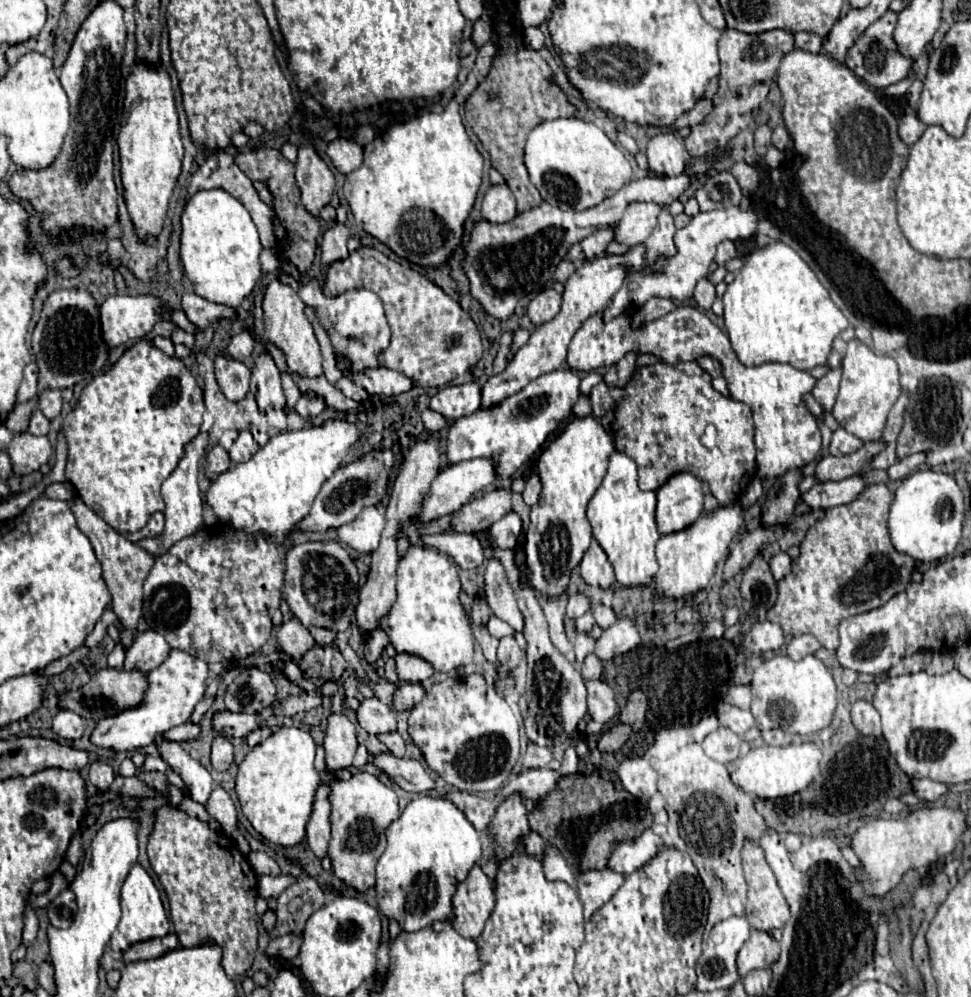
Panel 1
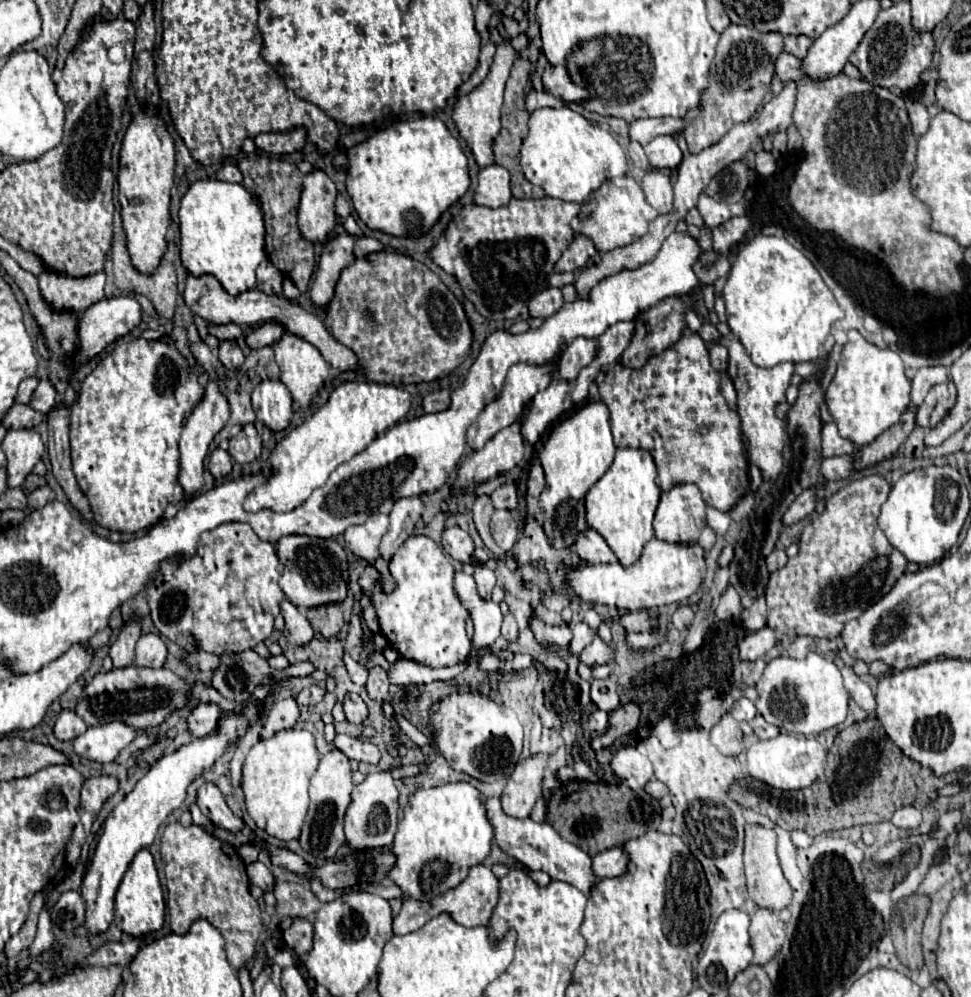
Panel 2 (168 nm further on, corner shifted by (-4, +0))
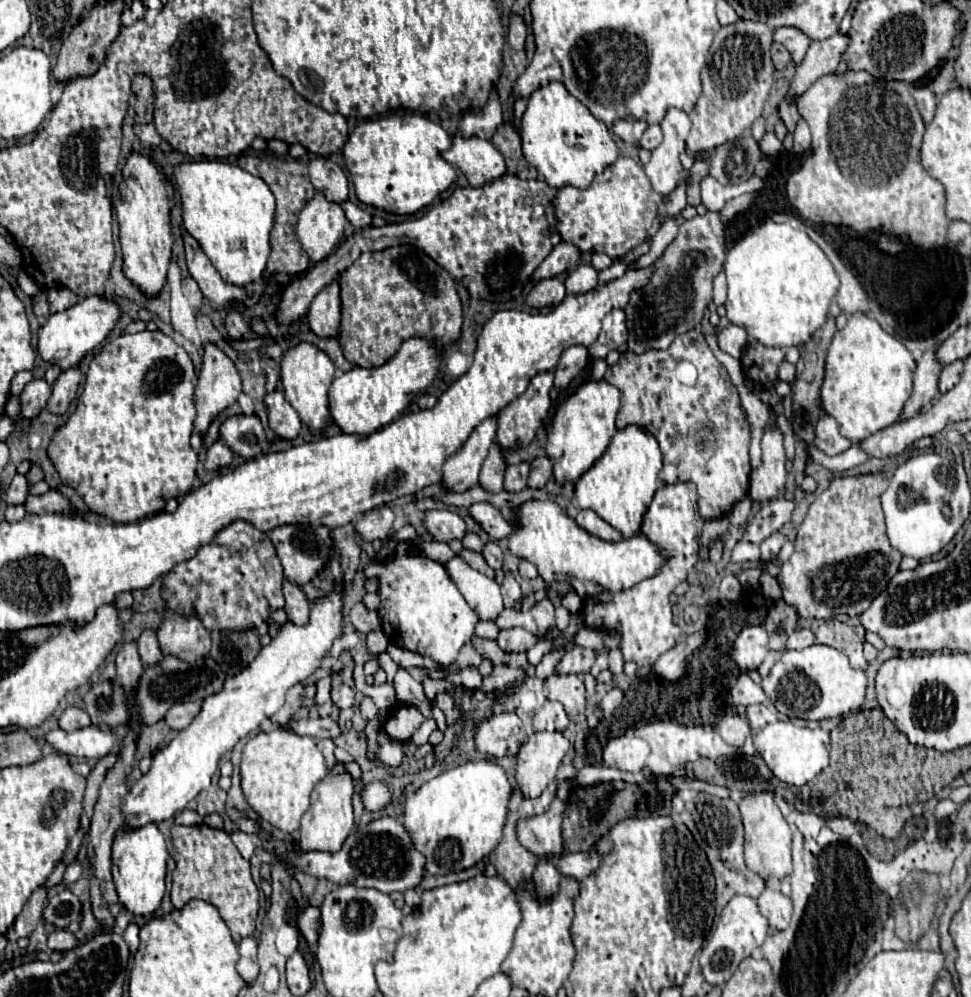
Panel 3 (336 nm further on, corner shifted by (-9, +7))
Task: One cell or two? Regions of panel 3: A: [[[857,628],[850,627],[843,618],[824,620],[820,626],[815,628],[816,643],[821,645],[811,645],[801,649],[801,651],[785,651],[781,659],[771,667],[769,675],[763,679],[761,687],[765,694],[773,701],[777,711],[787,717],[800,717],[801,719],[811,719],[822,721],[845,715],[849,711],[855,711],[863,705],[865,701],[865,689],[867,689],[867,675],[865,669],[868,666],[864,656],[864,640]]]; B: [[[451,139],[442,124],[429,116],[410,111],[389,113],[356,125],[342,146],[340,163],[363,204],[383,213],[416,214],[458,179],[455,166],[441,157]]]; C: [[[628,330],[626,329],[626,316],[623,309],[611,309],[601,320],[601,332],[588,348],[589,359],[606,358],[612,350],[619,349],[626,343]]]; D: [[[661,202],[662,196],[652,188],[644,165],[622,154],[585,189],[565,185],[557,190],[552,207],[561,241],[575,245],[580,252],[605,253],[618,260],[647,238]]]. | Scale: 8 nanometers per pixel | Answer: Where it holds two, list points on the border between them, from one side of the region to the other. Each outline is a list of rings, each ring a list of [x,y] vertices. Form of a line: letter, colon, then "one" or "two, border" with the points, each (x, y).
A: two, border (821, 644), (829, 644), (837, 648), (853, 665), (864, 670)
B: one
C: one
D: one

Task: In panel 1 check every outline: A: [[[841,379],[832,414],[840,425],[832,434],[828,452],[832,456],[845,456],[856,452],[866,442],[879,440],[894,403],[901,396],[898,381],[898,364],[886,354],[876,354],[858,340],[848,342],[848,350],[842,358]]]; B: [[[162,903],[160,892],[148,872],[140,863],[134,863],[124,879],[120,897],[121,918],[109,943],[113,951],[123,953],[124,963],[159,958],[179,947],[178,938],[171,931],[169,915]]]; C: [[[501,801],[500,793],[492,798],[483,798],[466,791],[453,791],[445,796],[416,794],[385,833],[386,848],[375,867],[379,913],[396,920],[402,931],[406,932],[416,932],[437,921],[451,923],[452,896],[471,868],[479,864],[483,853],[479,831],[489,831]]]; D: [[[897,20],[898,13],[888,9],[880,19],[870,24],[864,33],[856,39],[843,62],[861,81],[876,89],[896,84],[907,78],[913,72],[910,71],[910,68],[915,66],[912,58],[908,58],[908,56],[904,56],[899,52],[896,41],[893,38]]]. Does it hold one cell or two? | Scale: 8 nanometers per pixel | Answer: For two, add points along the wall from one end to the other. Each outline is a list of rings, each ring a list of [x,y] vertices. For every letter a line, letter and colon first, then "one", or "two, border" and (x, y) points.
A: two, border (840, 427), (843, 427), (865, 442)
B: two, border (170, 930), (165, 935), (133, 943), (122, 952)
C: two, border (444, 797), (447, 797), (478, 831)
D: one

